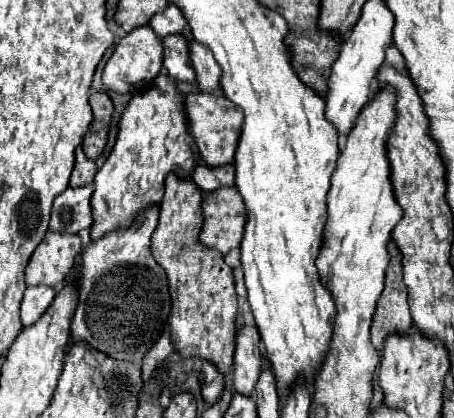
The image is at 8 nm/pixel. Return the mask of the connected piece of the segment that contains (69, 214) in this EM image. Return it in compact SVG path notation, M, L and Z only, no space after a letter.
M94 186L66 188L54 200L50 230L76 234L76 232L88 228L92 224L92 212L90 212L92 192L94 192Z

